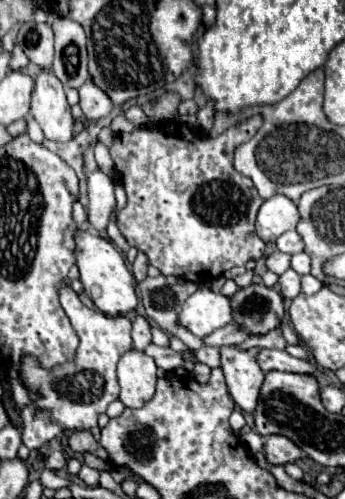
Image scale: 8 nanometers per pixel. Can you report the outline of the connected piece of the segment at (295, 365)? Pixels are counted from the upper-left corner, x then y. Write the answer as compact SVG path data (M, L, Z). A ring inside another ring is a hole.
M262 349L258 355L258 363L264 371L288 371L288 373L308 373L318 377L320 369L316 365L312 365L306 359L296 359L290 357L286 351L270 351L270 349Z

